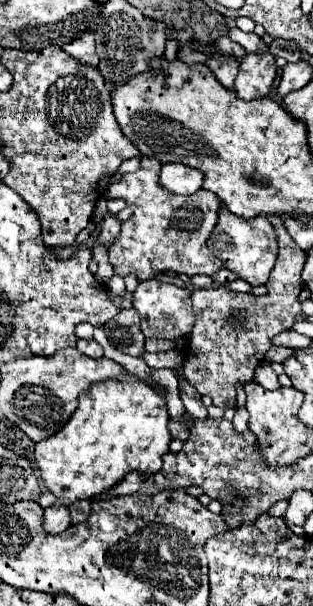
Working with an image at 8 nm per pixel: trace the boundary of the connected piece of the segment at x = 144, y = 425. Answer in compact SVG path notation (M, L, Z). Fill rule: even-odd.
M123 372L121 378L109 378L99 384L91 384L87 392L79 396L79 406L67 424L53 434L53 438L35 444L35 462L39 466L41 478L47 488L63 502L71 504L77 498L93 498L103 490L117 484L125 472L141 470L145 474L155 474L163 466L163 454L169 450L169 412L167 412L167 390L157 384L147 384L131 372Z

